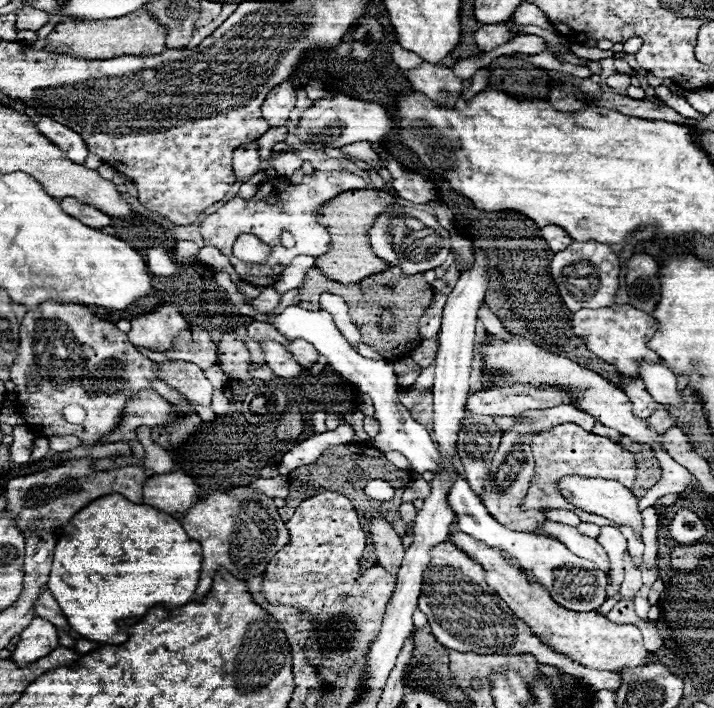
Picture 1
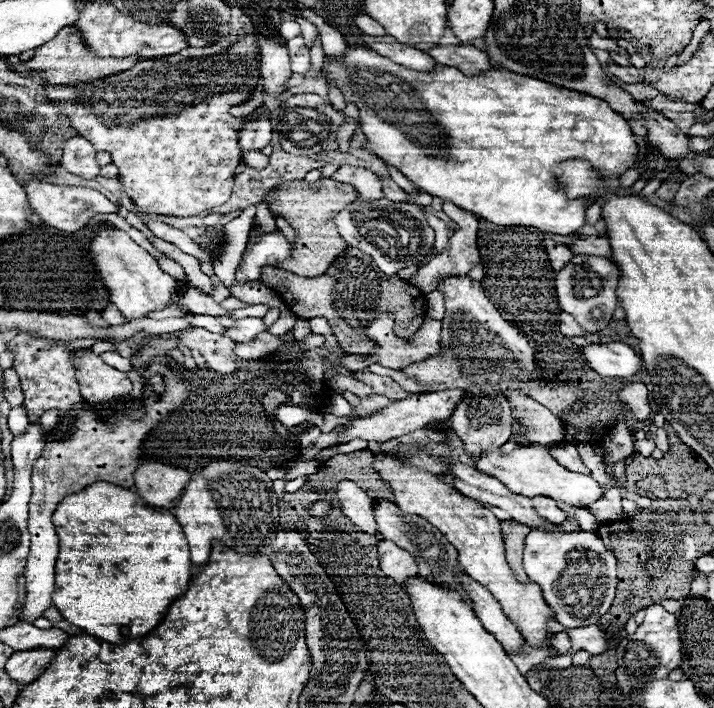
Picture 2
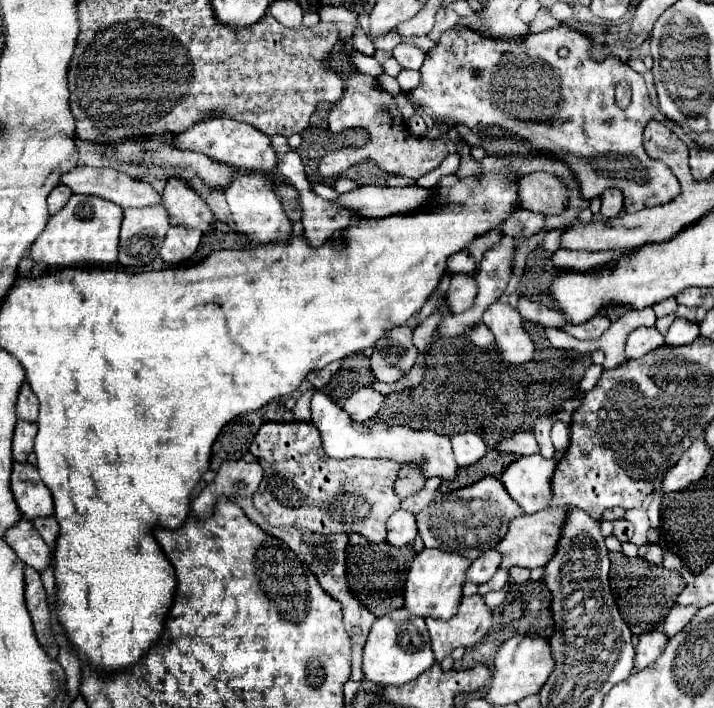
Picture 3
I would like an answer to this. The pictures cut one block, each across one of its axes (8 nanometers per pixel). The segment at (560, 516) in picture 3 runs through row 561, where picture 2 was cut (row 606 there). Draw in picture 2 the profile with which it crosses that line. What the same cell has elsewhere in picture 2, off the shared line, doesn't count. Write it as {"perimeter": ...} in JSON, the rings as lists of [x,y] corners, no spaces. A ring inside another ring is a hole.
{"perimeter":[[[376,454],[374,468],[376,472],[380,472],[382,480],[390,484],[396,496],[396,504],[404,512],[426,518],[448,538],[450,544],[456,546],[458,560],[464,572],[492,592],[492,596],[502,604],[504,614],[520,626],[520,632],[526,638],[526,642],[534,648],[546,646],[548,650],[552,650],[552,634],[548,634],[546,628],[548,620],[554,618],[554,612],[542,598],[542,590],[536,582],[524,584],[516,580],[512,568],[506,562],[506,550],[500,534],[500,520],[490,510],[480,506],[476,500],[466,498],[448,484],[444,484],[436,474],[418,470],[414,466],[402,466],[392,458],[386,458],[384,454]]]}

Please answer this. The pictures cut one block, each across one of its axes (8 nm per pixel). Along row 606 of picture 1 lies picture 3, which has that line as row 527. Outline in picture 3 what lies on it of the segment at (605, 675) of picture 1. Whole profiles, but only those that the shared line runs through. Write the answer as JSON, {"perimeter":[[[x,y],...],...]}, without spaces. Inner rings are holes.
{"perimeter":[[[488,476],[474,482],[472,486],[448,494],[436,494],[436,498],[416,516],[416,520],[424,548],[458,552],[474,560],[486,546],[496,548],[500,538],[504,538],[504,532],[508,532],[508,522],[522,514],[524,510],[516,506],[516,502],[504,490],[502,482],[494,476]]]}

